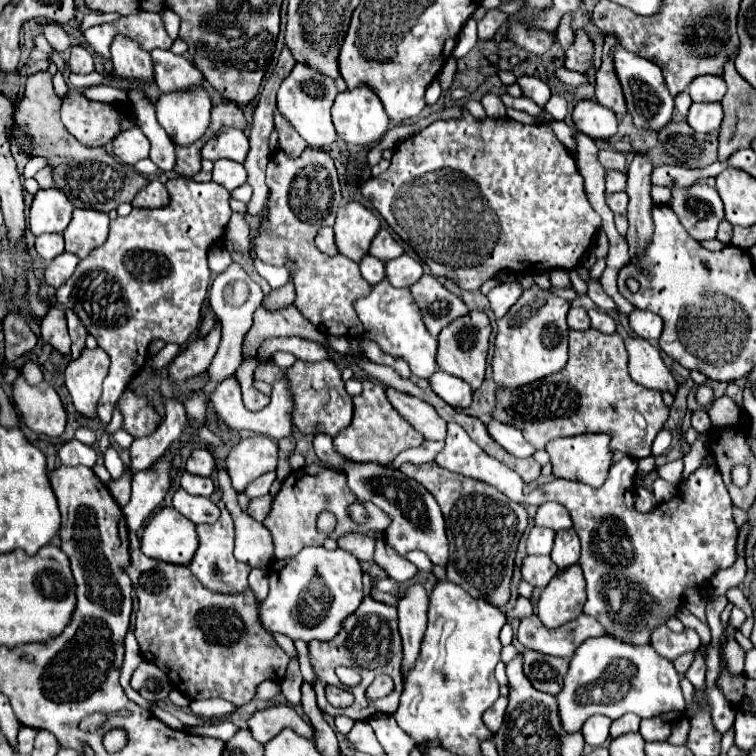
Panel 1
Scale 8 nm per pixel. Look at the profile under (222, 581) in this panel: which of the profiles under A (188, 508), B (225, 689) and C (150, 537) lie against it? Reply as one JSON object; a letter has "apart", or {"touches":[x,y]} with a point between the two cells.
{"A":{"touches":[212,522]},"B":{"touches":[213,590]},"C":{"touches":[197,545]}}

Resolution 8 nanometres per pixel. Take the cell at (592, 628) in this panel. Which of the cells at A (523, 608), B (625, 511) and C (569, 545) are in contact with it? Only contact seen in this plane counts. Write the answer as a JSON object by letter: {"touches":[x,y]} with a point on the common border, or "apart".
{"A":{"touches":[527,616]},"B":{"touches":[596,621]},"C":"apart"}

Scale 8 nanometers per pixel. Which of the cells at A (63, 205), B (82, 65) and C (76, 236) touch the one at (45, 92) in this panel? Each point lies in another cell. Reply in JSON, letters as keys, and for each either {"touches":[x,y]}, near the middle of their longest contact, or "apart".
{"A":{"touches":[66,195]},"B":"apart","C":{"touches":[92,209]}}

